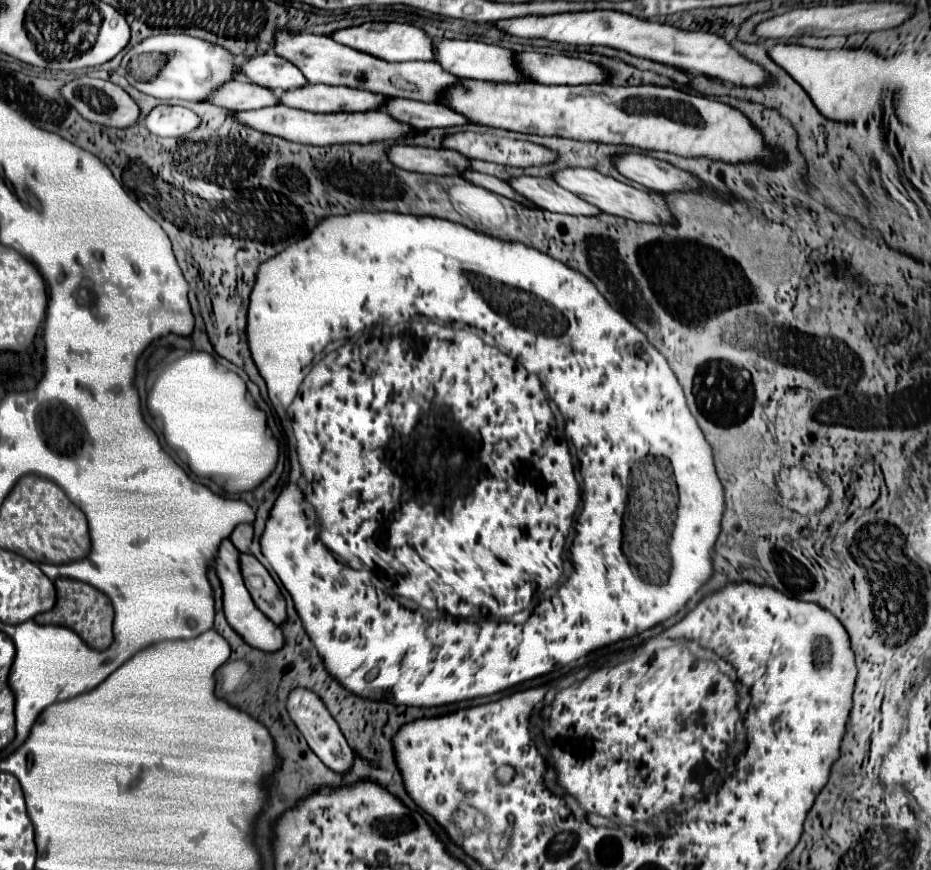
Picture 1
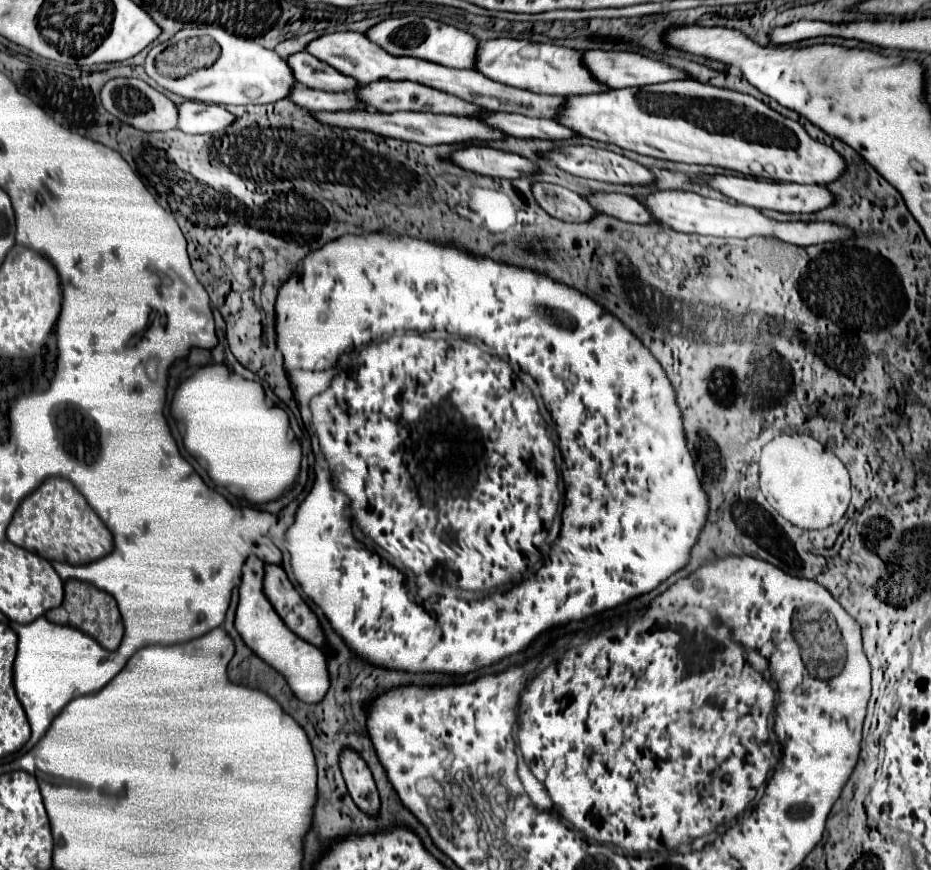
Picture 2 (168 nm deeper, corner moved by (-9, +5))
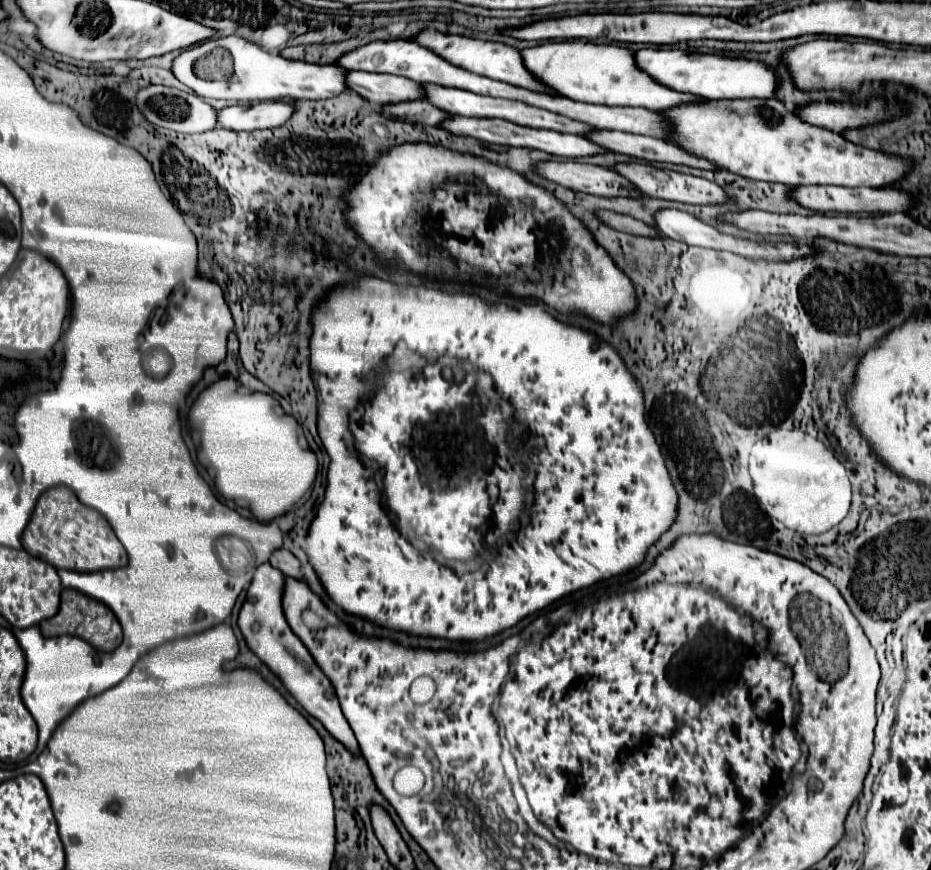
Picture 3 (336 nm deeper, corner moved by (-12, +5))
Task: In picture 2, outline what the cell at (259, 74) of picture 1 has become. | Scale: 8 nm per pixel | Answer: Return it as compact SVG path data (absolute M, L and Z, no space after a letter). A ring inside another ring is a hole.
M307 51L293 53L285 61L293 71L295 83L299 85L321 91L349 91L349 87L357 87L357 81L345 79L345 75L341 75L327 63L321 63Z

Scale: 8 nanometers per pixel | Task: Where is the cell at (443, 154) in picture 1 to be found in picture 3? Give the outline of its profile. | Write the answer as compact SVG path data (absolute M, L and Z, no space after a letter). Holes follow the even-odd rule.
M548 161L538 165L538 173L554 183L582 193L592 193L600 197L644 197L644 193L634 183L608 167L596 167L578 161Z

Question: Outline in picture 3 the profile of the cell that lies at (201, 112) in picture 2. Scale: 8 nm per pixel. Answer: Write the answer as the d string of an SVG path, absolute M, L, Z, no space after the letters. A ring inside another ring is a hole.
M292 99L288 101L262 101L262 103L248 103L234 105L220 109L220 127L228 127L234 131L252 131L252 129L272 129L284 125L296 111Z

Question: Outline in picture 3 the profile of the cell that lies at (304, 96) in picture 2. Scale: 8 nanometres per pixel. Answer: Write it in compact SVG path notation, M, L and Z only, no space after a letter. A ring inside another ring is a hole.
M428 101L386 105L384 107L384 115L396 115L396 117L400 117L404 121L426 123L426 125L438 125L438 123L444 123L450 117L448 111L436 107L434 103L428 103Z

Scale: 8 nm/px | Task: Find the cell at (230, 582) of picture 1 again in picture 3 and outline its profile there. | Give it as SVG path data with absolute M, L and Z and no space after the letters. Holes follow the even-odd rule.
M264 563L256 569L254 581L246 593L246 601L244 601L244 605L240 609L240 617L238 617L242 635L248 643L248 647L282 679L286 689L292 693L292 697L312 717L316 717L326 727L326 731L336 741L340 741L352 755L360 755L358 741L340 711L340 703L336 699L330 679L320 671L320 667L316 667L308 649L302 645L302 641L292 633L292 629L286 623L286 617L282 611L282 593L284 593L284 583L286 583L284 579L286 579L284 573L274 569L270 563Z

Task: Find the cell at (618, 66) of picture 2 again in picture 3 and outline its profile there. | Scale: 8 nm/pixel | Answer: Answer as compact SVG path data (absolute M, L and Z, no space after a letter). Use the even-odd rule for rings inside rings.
M640 49L636 61L660 83L676 87L676 91L694 91L706 99L770 99L776 97L778 75L764 61L736 59L724 55L702 55L680 49Z

